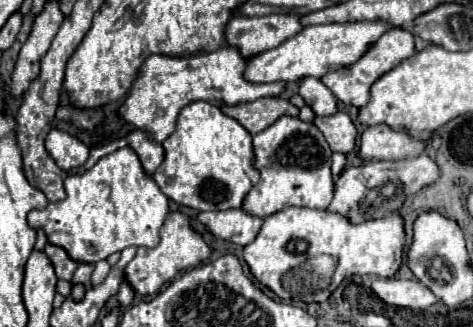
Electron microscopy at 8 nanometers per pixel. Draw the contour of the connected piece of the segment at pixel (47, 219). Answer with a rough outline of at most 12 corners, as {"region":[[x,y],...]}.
{"region":[[131,147],[29,225],[97,263],[155,247],[169,199]]}

